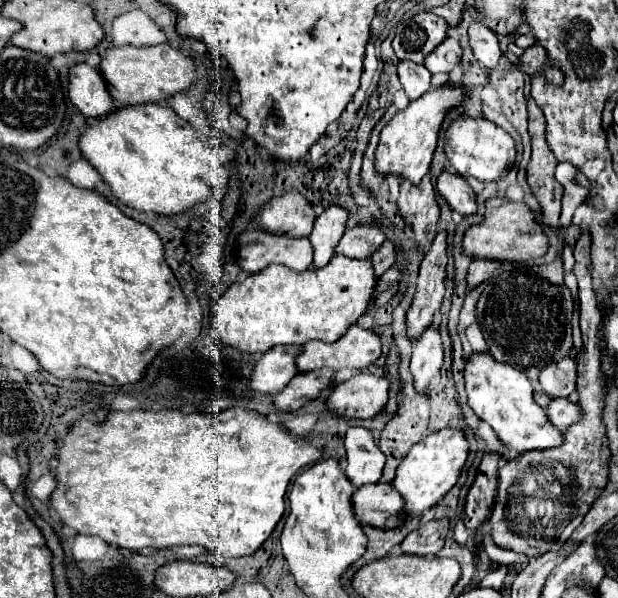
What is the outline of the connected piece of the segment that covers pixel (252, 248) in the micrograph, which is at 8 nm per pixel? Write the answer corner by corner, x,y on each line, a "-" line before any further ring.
259,232
259,238
239,246
239,258
245,260
245,272
253,274
267,264
283,264
295,272
311,266
313,248
307,238
285,238
269,232

